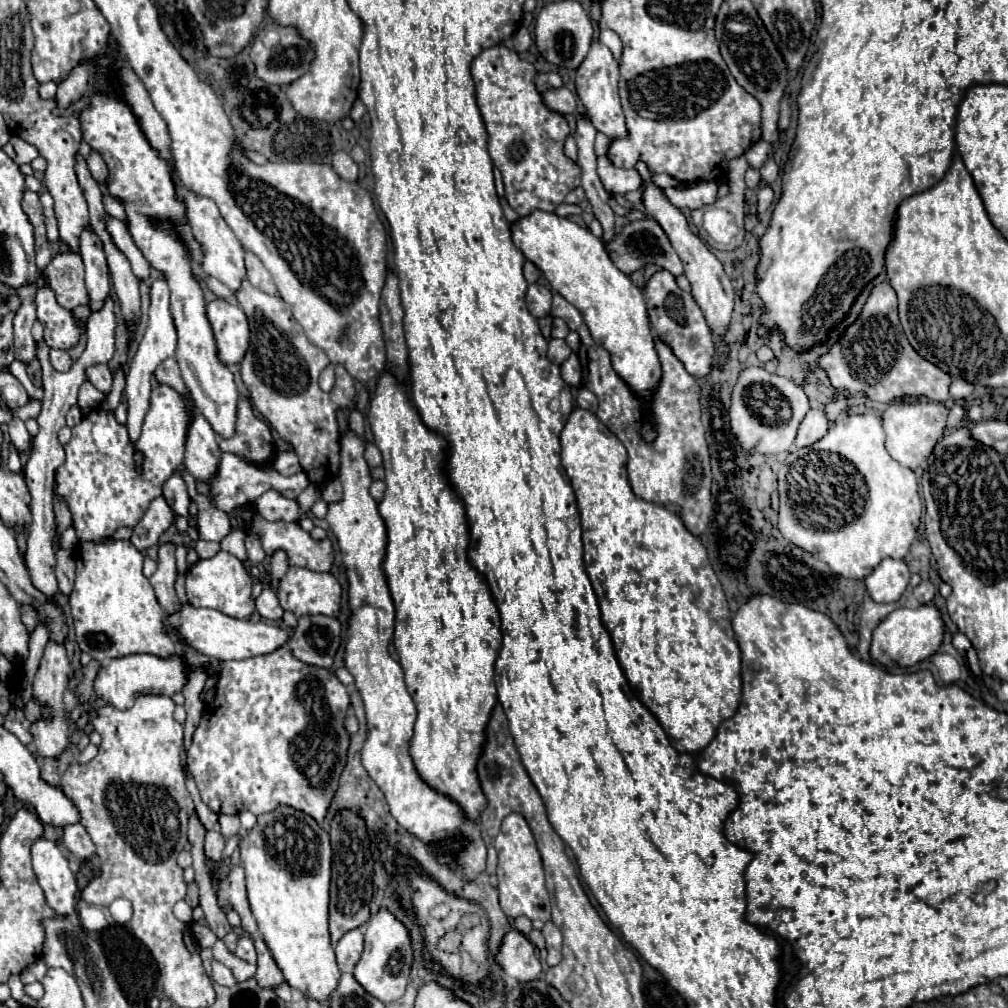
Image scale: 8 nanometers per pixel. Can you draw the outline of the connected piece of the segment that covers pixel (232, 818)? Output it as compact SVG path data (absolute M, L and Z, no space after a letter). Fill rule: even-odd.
M220 815L220 825L222 825L222 835L224 837L232 837L234 833L240 833L238 815Z

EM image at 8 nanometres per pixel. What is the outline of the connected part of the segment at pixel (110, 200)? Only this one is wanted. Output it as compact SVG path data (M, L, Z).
M104 193L102 197L104 197L104 209L106 209L106 213L112 215L112 217L116 217L116 219L120 219L120 221L126 221L126 213L124 213L122 203L118 199L114 199L114 197L110 197L108 193Z

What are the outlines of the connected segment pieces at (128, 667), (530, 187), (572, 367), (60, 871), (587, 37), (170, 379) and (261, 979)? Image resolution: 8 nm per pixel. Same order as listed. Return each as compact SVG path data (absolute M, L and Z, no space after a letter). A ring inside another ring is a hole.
M128 655L128 657L112 659L98 671L98 675L94 679L94 691L100 701L124 711L124 709L130 709L132 699L136 699L140 695L172 697L176 691L182 691L186 679L188 679L188 667L184 665L182 655L174 655L168 659L160 659L154 655Z
M494 45L494 47L484 49L472 61L472 77L476 81L478 107L482 111L486 131L488 131L488 151L490 151L490 157L492 157L494 165L502 173L508 205L520 217L526 217L536 209L552 213L560 203L564 203L564 197L572 189L580 187L580 167L572 159L568 159L562 151L564 149L564 139L570 133L566 119L560 113L550 111L544 105L542 95L534 87L534 77L536 77L534 65L520 59L516 51L512 51L504 45Z
M572 353L572 355L568 357L568 361L564 361L564 365L562 365L560 369L562 369L562 379L564 379L568 385L574 385L574 387L580 385L580 363L578 363L576 353Z
M38 839L32 845L32 865L38 883L44 891L46 903L64 917L76 913L76 877L68 867L66 857L56 843Z
M558 1L558 3L548 3L538 19L536 19L536 47L542 53L542 57L560 69L578 69L580 63L584 61L590 43L592 43L592 23L588 13L582 9L578 1Z
M170 357L170 359L164 359L158 367L156 367L156 379L160 385L172 385L172 389L176 389L182 397L188 399L188 389L180 377L180 369L176 365L176 359Z
M256 933L256 935L252 935L252 937L254 937L256 953L258 953L258 969L256 969L254 979L258 981L260 987L274 989L274 987L278 987L278 985L284 981L284 977L282 977L280 969L276 967L276 963L274 963L274 959L272 959L272 955L270 955L270 951L268 951L262 935Z

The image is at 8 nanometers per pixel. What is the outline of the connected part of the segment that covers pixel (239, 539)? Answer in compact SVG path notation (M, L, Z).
M234 527L234 529L222 539L220 547L222 547L224 551L232 553L234 557L238 557L240 561L246 561L248 555L246 555L246 547L244 547L244 537L246 537L244 531L238 529L238 527Z

